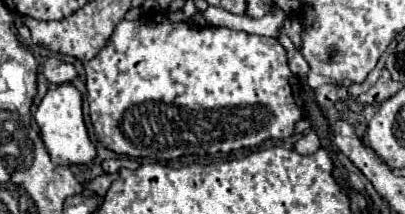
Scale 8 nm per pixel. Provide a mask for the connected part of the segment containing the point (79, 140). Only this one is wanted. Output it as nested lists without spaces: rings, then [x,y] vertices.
[[[50,85],[34,119],[40,127],[44,147],[56,165],[88,165],[96,157],[96,147],[88,137],[82,117],[82,95],[74,85]]]

